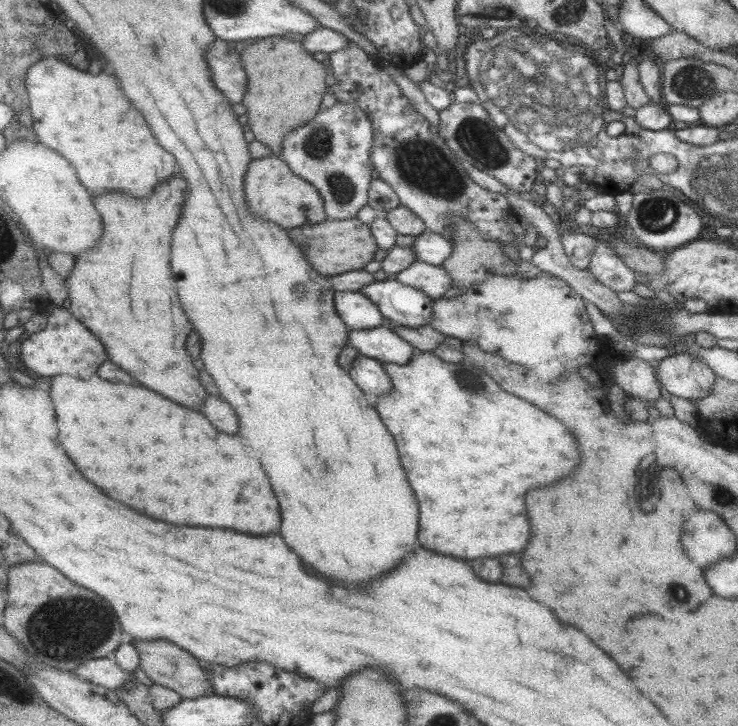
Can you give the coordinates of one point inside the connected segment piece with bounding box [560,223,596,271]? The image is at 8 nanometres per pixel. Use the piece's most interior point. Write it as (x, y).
(578, 247)

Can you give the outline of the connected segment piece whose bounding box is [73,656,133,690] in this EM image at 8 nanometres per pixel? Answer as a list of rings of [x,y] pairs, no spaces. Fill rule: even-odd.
[[[110,656],[83,661],[74,668],[73,673],[85,682],[111,690],[133,677],[131,672],[121,670]]]

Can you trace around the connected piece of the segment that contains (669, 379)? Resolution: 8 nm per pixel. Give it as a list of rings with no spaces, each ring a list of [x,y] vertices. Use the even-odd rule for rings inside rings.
[[[677,349],[662,358],[653,369],[664,395],[690,400],[709,394],[716,377],[701,359]]]

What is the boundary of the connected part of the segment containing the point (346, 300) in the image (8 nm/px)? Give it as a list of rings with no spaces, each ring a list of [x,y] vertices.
[[[359,291],[334,292],[333,302],[339,318],[348,329],[372,329],[385,320],[375,304]]]

